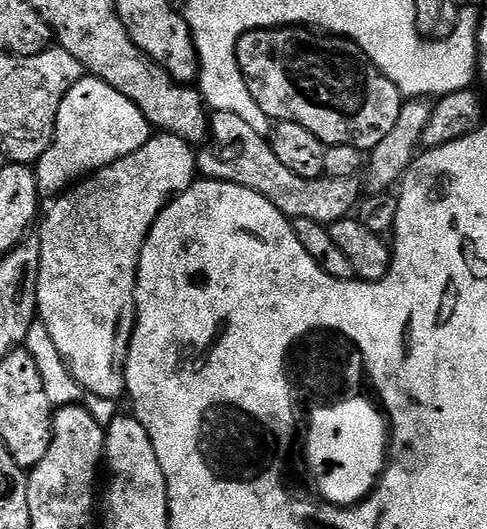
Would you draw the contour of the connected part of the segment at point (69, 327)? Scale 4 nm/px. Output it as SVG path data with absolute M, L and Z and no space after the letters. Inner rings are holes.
M156 133L148 138L142 149L114 161L109 167L77 182L71 190L61 194L44 219L44 225L38 232L38 319L49 329L51 340L58 347L73 379L89 396L113 401L125 398L125 356L122 354L122 343L120 347L116 319L131 303L133 306L138 291L136 270L140 264L140 250L144 248L154 221L175 196L192 186L197 175L197 152L193 144L177 135Z

